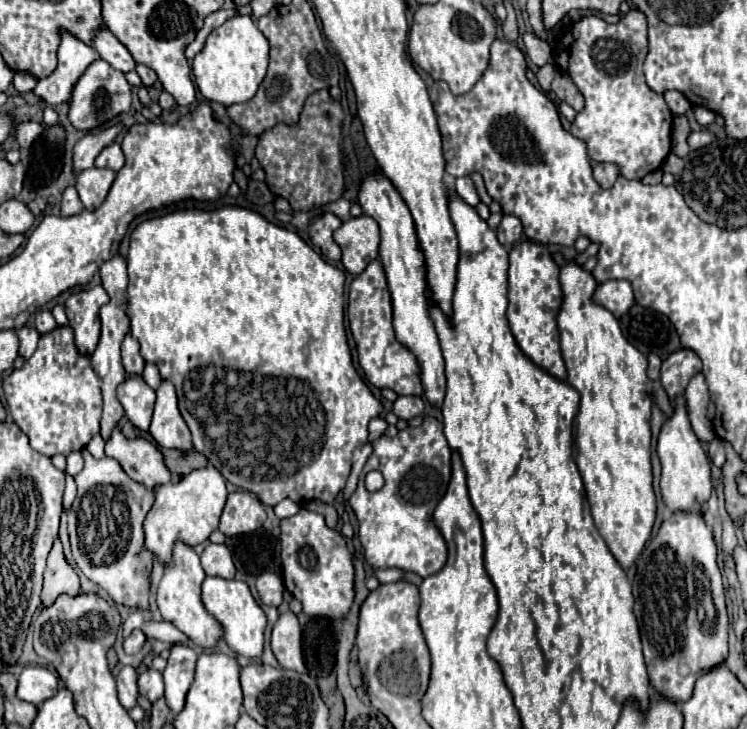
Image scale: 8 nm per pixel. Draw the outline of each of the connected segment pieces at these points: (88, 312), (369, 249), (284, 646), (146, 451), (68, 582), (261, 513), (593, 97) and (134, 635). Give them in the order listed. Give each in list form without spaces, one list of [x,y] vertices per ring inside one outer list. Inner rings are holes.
[[[101,284],[81,290],[77,294],[71,294],[65,300],[65,312],[69,316],[69,326],[73,328],[77,348],[83,354],[91,354],[99,342],[99,332],[101,332],[99,310],[107,302],[109,298]]]
[[[359,216],[343,222],[333,240],[341,246],[341,262],[351,274],[361,274],[369,260],[379,256],[379,226],[369,216]]]
[[[285,612],[279,616],[277,624],[273,626],[271,648],[277,662],[295,672],[305,672],[303,652],[301,652],[301,626],[293,612]]]
[[[119,428],[113,430],[111,440],[105,444],[105,454],[115,458],[121,468],[139,484],[149,490],[171,478],[171,472],[163,464],[163,454],[145,438],[127,440]]]
[[[59,536],[53,542],[43,578],[45,578],[43,592],[41,592],[43,606],[51,606],[55,602],[55,598],[63,592],[67,592],[71,596],[75,596],[79,592],[79,576],[77,576],[75,568],[69,564]]]
[[[231,492],[227,496],[219,530],[225,536],[249,534],[265,522],[265,506],[251,492]]]
[[[629,10],[617,24],[607,24],[603,18],[589,14],[575,22],[569,34],[555,48],[555,64],[567,72],[573,84],[585,98],[585,108],[577,112],[571,134],[583,138],[589,148],[589,158],[595,162],[615,162],[621,166],[625,178],[641,180],[645,174],[657,170],[671,152],[671,124],[673,116],[665,104],[663,94],[655,94],[643,78],[641,64],[647,54],[647,20],[641,10]]]
[[[133,630],[125,640],[123,640],[123,648],[125,648],[125,652],[127,654],[137,654],[141,648],[143,648],[143,644],[145,644],[145,634],[141,632],[141,630]]]

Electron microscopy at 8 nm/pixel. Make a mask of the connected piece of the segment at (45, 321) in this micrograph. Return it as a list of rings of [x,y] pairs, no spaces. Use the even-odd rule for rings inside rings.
[[[41,310],[41,312],[35,316],[35,328],[37,328],[39,334],[47,334],[47,332],[51,332],[51,330],[57,328],[57,322],[55,322],[51,310]]]

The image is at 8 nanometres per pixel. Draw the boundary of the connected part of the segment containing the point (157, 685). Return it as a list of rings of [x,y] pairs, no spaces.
[[[147,668],[145,672],[139,674],[139,694],[143,694],[143,698],[147,698],[149,702],[155,702],[163,696],[163,676],[161,672]]]

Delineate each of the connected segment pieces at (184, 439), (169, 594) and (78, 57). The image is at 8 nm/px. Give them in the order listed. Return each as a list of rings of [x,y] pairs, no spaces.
[[[163,382],[157,390],[157,402],[151,422],[151,436],[163,448],[187,454],[191,450],[191,432],[177,408],[177,396],[171,382]]]
[[[177,542],[173,550],[173,564],[165,568],[165,574],[159,582],[157,590],[157,604],[161,610],[163,620],[177,626],[193,644],[201,648],[215,648],[217,640],[223,636],[223,626],[219,626],[217,618],[207,612],[201,600],[201,582],[205,580],[205,572],[201,568],[199,556],[193,548]]]
[[[61,32],[59,66],[51,76],[37,82],[33,94],[51,106],[71,102],[71,90],[75,88],[75,82],[97,58],[99,54],[95,54],[91,46],[83,44],[67,32]]]

